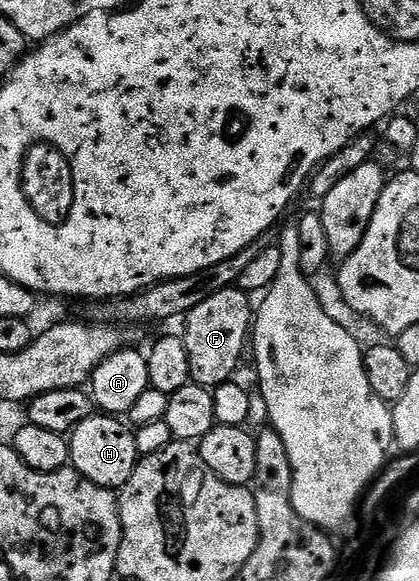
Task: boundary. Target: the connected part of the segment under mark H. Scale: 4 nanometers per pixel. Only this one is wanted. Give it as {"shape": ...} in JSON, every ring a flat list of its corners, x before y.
{"shape":[[93,414,72,429,68,440,68,455,71,467,87,480,113,490,123,488,141,459,136,448,135,431,123,419,112,414]]}

